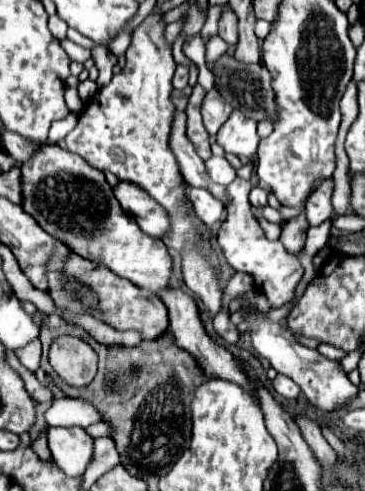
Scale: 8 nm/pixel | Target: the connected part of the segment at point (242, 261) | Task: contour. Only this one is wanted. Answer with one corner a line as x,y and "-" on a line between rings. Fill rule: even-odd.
237,177
229,187
227,187
227,219
219,229
219,245
223,249
225,261
241,273
249,273
255,279
255,285
259,287
259,291
271,301
273,307
281,307
287,301
293,299
295,295
295,287
303,277
303,265
299,263
299,259
291,259
291,255
287,255
287,251
283,251
283,245
279,241
267,241
263,229
259,227
257,217
251,211
251,203
249,202
249,191
253,189
251,181
245,181
241,177

